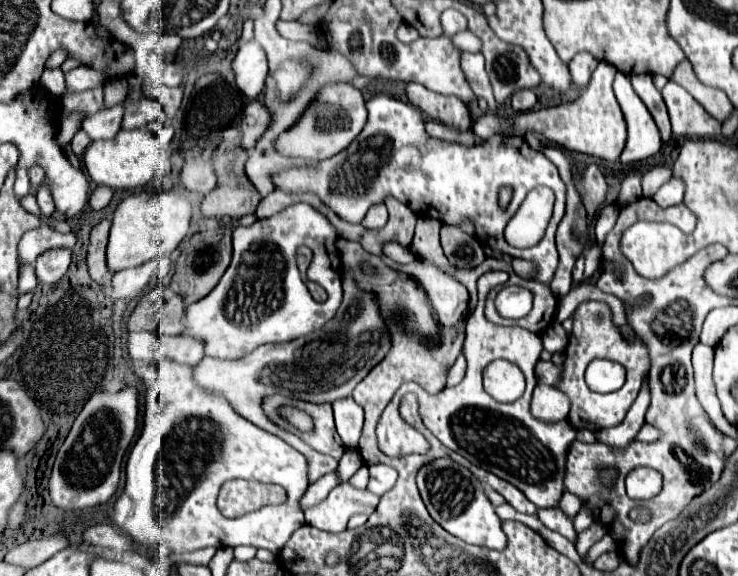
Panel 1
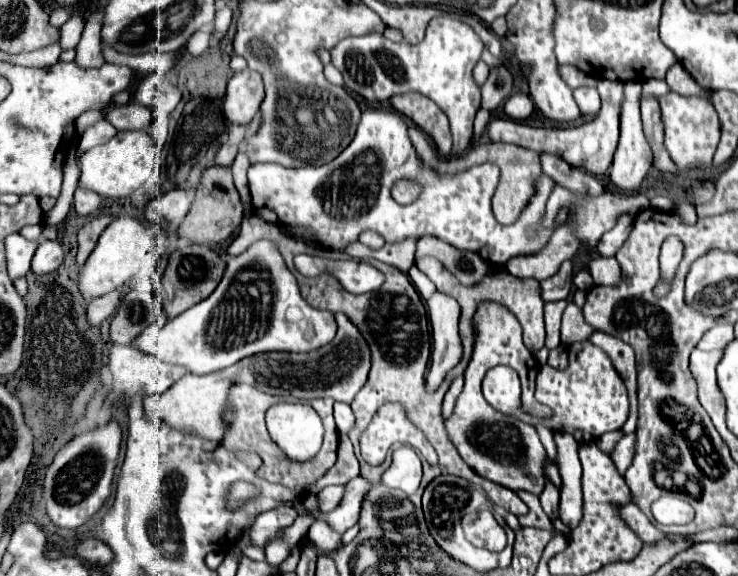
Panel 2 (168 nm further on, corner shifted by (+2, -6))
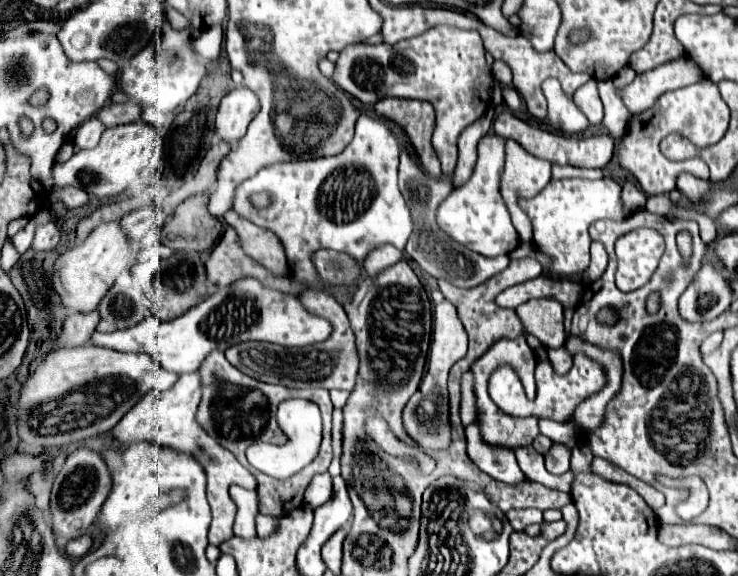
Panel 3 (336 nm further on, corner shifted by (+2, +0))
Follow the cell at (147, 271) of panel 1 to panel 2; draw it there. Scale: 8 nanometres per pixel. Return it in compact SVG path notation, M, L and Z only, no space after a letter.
M113 291L109 295L103 295L99 299L93 299L87 305L87 321L91 325L101 325L115 311L115 307L119 303L119 297L121 297L121 293L119 291Z

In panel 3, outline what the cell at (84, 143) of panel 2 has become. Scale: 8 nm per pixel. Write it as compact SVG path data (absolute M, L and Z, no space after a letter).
M91 117L91 119L87 119L87 121L79 127L73 143L75 143L79 149L91 149L91 147L95 147L95 145L99 143L99 139L101 139L101 135L103 135L105 129L107 129L107 127L105 127L97 117Z

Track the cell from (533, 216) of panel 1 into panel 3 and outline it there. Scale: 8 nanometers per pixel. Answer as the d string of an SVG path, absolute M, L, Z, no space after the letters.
M603 177L599 181L553 179L537 197L525 201L523 207L533 223L533 241L547 255L553 257L549 273L559 277L569 277L575 273L583 273L587 269L591 223L605 217L625 217L625 207L621 201L621 185L611 177Z

